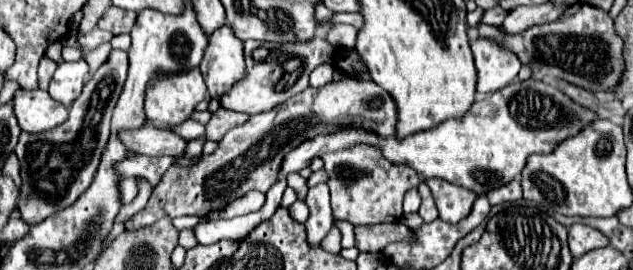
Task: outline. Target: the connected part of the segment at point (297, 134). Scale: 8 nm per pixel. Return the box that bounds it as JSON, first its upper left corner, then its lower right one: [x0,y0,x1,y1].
[127,77,397,229]

